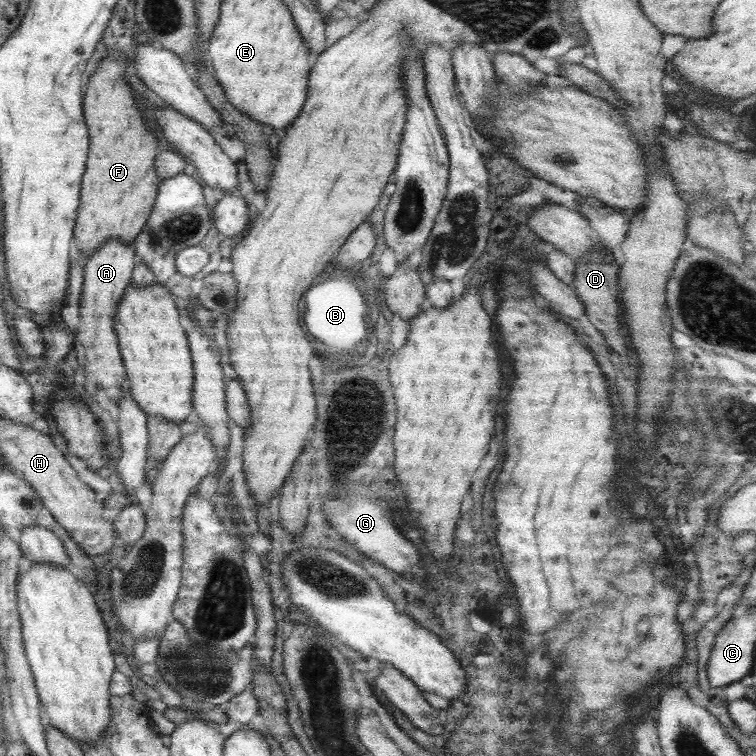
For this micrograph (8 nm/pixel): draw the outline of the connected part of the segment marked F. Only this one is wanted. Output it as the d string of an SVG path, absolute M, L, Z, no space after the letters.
M114 52L101 60L95 74L92 73L89 77L85 94L82 96L82 117L88 132L88 153L84 173L79 181L79 200L72 236L78 250L89 256L110 238L129 243L135 240L144 229L160 181L153 168L157 139L151 128L143 125L145 118L137 111L130 84L124 79L124 66L127 64L125 58L129 57L127 54Z

